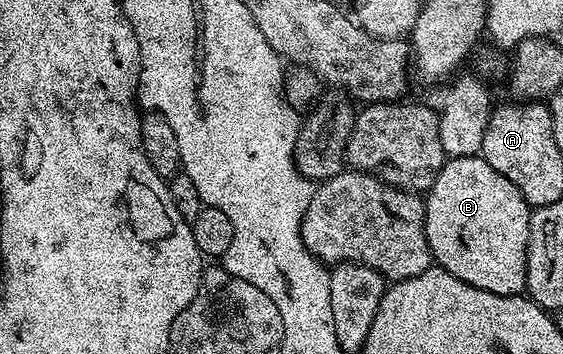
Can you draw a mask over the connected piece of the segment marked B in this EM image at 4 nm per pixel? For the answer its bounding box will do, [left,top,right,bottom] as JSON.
[425,155,533,296]

